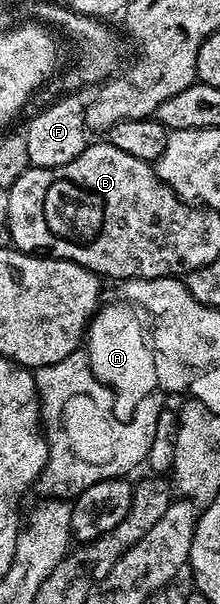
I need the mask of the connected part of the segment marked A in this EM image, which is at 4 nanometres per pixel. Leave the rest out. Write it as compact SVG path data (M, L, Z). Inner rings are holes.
M121 302L103 304L95 312L84 337L84 350L92 359L97 375L105 380L104 387L111 388L116 385L118 391L116 415L120 419L128 419L134 405L152 387L152 383L158 383L158 378L155 357L146 344L141 318L129 302Z

